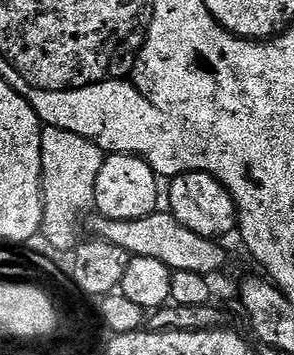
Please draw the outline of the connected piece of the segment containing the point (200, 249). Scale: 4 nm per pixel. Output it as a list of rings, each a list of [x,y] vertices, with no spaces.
[[[156,211],[136,221],[111,221],[98,215],[92,217],[92,234],[123,248],[131,257],[157,259],[173,271],[197,271],[212,275],[227,261],[227,253],[219,246],[222,244],[218,240],[189,231],[189,227],[182,225],[170,211]]]

